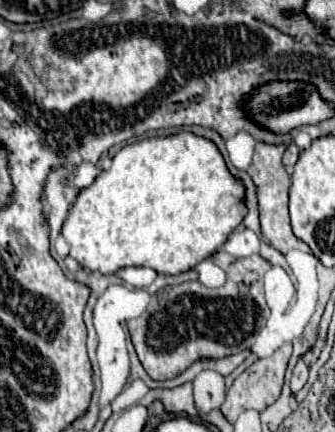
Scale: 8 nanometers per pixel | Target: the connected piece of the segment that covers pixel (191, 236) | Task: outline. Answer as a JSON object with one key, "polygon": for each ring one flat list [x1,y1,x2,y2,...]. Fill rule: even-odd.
{"polygon":[[178,132,124,146,112,158,112,166,102,170,100,176,78,194,62,234,70,244,70,256,78,260,82,268,114,274,126,266,148,266,158,274,180,274,214,256,232,230,244,220,246,212,246,188,240,178,230,174,216,144,192,132]]}

